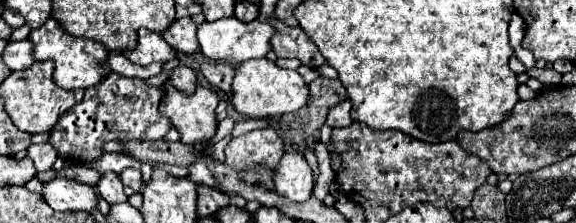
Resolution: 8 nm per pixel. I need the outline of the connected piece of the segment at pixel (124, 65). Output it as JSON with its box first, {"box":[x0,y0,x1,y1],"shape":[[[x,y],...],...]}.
{"box":[108,52,162,79],"shape":[[[112,52],[108,58],[110,68],[118,74],[126,77],[138,77],[148,79],[162,71],[162,63],[151,63],[141,66],[130,62],[122,53]]]}

